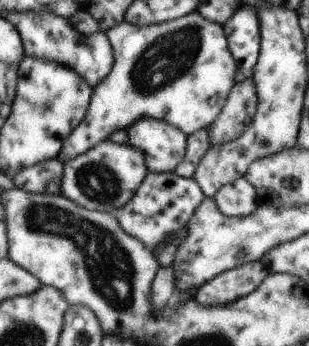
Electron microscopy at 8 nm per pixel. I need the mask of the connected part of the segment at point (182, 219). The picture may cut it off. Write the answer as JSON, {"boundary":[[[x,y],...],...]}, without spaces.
{"boundary":[[[149,173],[135,196],[117,210],[117,222],[129,236],[138,238],[154,254],[157,244],[163,242],[165,236],[171,236],[181,226],[185,227],[193,216],[195,209],[203,202],[201,187],[191,179],[184,179],[173,173]]]}

